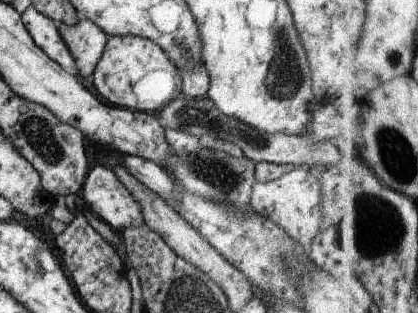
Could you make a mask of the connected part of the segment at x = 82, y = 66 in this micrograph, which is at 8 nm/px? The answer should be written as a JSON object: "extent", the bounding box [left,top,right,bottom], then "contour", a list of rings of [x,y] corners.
{"extent":[58,18,108,76],"contour":[[[80,18],[73,26],[60,24],[58,31],[74,58],[78,75],[91,76],[108,36],[87,18]]]}

